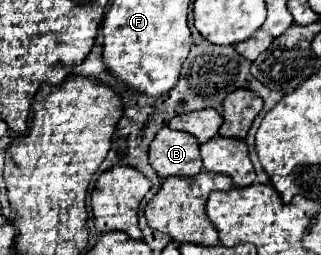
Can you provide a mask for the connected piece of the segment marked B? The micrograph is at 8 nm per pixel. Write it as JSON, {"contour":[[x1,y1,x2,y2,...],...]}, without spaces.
{"contour":[[162,127,148,149,150,165,158,177,194,177,202,169,196,137]]}

